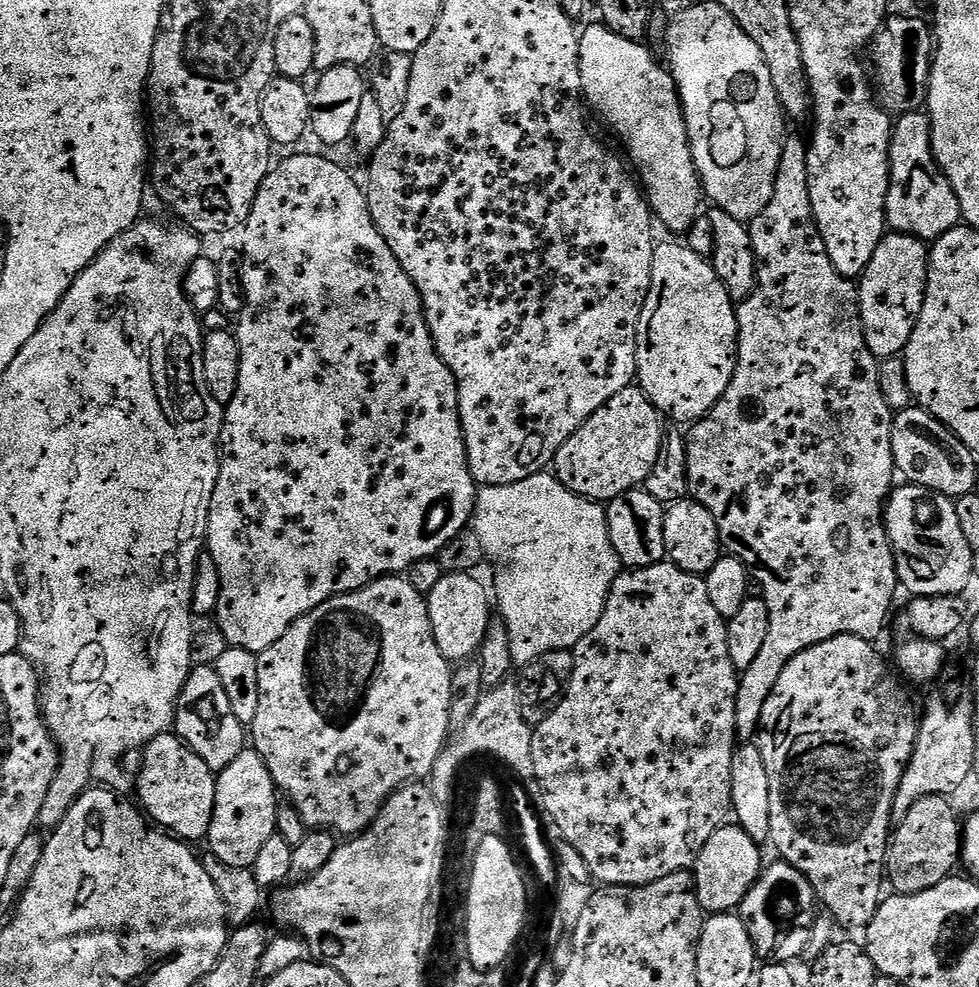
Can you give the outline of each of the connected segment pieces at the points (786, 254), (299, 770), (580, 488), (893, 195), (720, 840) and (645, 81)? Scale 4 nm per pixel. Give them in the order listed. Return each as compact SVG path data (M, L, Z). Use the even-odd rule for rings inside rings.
M802 139L783 141L782 147L779 150L779 160L775 168L775 180L772 183L772 192L768 201L761 212L757 213L750 221L748 234L752 239L752 253L756 258L756 278L754 287L747 296L739 301L736 309L736 351L734 353L734 363L730 369L728 377L728 385L724 387L724 392L720 395L716 403L699 417L691 425L692 428L688 432L688 457L684 460L684 472L688 475L688 488L686 484L686 492L691 499L700 503L706 510L710 510L710 514L714 518L714 522L718 526L718 534L720 535L720 547L729 556L736 557L737 560L743 562L745 568L748 569L751 579L760 583L759 595L764 601L766 610L768 611L768 625L766 626L766 640L762 642L762 648L758 650L758 656L750 662L750 666L743 669L739 673L738 683L736 686L736 731L735 735L740 736L744 740L751 741L758 731L760 722L760 711L764 705L764 700L768 696L769 690L774 686L774 682L778 678L778 674L783 670L785 664L792 657L799 654L802 650L806 650L810 646L814 646L823 640L829 640L835 636L860 636L866 641L871 641L872 636L876 636L884 628L884 619L888 616L888 611L892 608L892 595L898 589L898 581L896 578L896 567L894 566L894 558L892 557L892 548L888 544L888 536L884 533L884 522L882 519L884 505L890 491L894 486L892 476L894 477L894 465L892 463L892 447L890 446L890 430L892 429L893 409L888 407L888 400L880 390L880 368L878 365L878 357L866 346L866 338L864 337L864 327L860 325L860 305L858 303L858 288L849 277L842 275L835 266L830 262L830 258L826 254L826 246L821 242L819 236L816 235L816 223L812 220L812 207L810 206L810 194L808 193L808 169L804 167L804 157L806 155L806 144Z
M393 574L381 576L373 580L365 588L353 592L341 592L331 596L326 602L319 604L314 610L300 616L282 634L274 646L256 657L258 666L258 714L254 714L254 722L250 725L250 744L266 762L272 780L277 789L286 795L287 803L296 809L305 825L312 830L331 830L341 837L351 838L364 831L375 819L381 804L406 784L423 781L429 777L432 766L439 753L445 747L450 736L452 718L452 674L453 665L438 650L438 642L434 642L434 634L428 618L428 602L425 593L414 590L403 575Z
M639 387L623 388L614 398L610 398L590 417L583 426L577 428L569 440L565 440L554 453L556 469L554 475L574 494L585 496L587 500L607 502L623 492L631 492L648 476L648 471L656 464L660 456L660 420L661 413L648 400L648 395Z
M923 111L908 112L895 121L888 146L888 193L884 218L894 232L934 242L961 223L960 200L932 155L932 122Z
M729 822L725 828L716 828L708 836L708 841L700 848L700 853L695 853L694 864L694 891L701 908L708 914L728 914L739 909L742 898L747 894L748 887L756 881L760 875L762 859L760 860L761 845L752 840L743 828Z
M595 22L579 33L580 90L587 107L612 127L624 143L631 167L642 185L643 195L655 219L672 232L689 227L702 201L700 177L692 162L688 128L680 109L680 96L672 73L638 40L614 34L602 22Z

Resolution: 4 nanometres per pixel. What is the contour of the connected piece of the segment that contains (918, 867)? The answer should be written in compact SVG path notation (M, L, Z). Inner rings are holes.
M924 796L921 800L915 800L910 810L899 817L896 833L888 844L888 880L893 884L897 893L921 892L930 886L936 886L938 882L947 880L953 871L952 862L958 856L954 854L954 840L958 838L958 820L952 813L948 804L943 804L940 796Z

